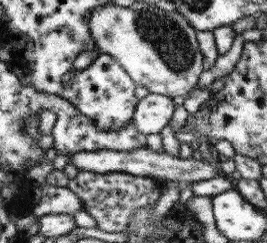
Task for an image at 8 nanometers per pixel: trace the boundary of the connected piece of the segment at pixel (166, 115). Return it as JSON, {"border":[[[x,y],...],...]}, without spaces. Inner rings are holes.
{"border":[[[150,93],[138,100],[131,123],[146,136],[160,133],[171,121],[175,108],[171,97]]]}

